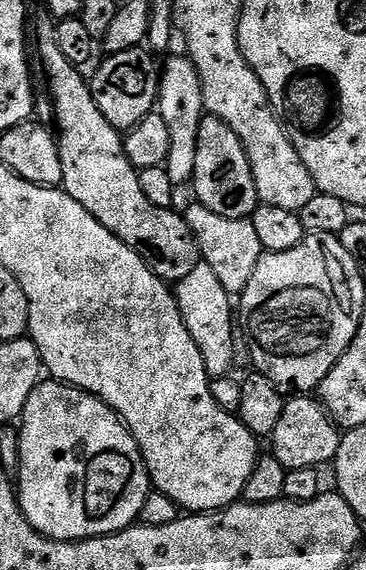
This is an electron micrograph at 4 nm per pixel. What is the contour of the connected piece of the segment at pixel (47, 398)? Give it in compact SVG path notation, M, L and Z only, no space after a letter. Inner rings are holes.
M48 379L37 385L30 395L18 430L20 434L20 471L18 474L20 506L26 519L42 536L48 537L52 541L86 541L90 537L108 537L112 533L120 533L139 522L142 503L146 503L150 492L148 468L142 459L138 443L132 437L132 432L127 429L123 421L120 420L120 416L106 402L84 389L76 389L72 385L64 384L63 381Z

